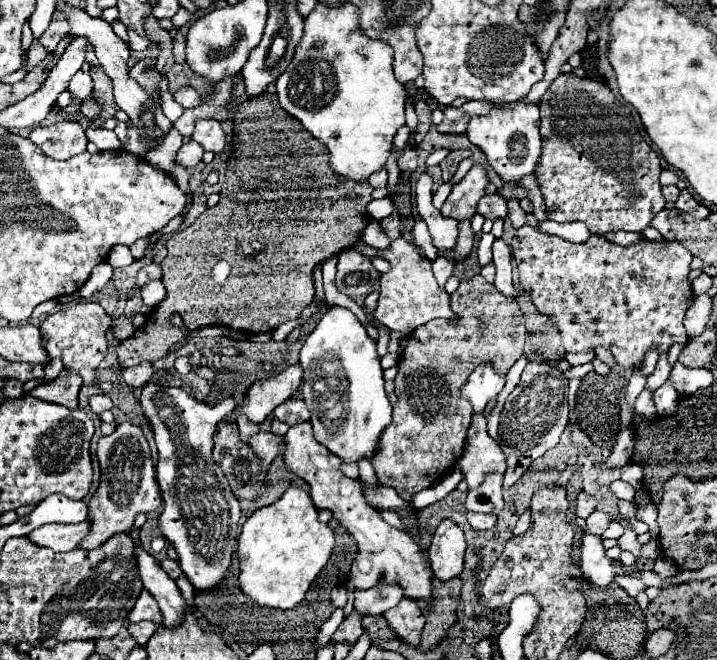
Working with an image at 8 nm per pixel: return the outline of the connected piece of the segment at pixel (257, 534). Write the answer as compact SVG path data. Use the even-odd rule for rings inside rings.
M290 487L276 503L256 509L242 525L238 537L240 589L260 607L292 609L308 591L314 577L328 563L334 549L334 531L320 523L310 495Z

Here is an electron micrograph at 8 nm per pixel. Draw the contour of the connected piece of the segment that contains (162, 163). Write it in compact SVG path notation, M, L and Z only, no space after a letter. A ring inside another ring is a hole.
M172 129L168 135L162 137L162 141L160 141L156 147L152 147L152 149L146 153L146 161L148 161L154 169L172 173L172 169L180 167L180 165L176 163L176 153L178 153L180 147L182 147L182 135L178 135L178 131Z

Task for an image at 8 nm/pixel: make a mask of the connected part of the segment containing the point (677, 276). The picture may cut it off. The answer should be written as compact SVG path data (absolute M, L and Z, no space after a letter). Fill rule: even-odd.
M524 225L512 239L512 257L518 265L522 291L532 299L536 309L554 323L566 353L586 353L602 345L612 351L622 369L628 369L636 367L650 349L658 349L662 355L672 345L686 345L688 341L682 321L694 301L688 281L692 255L678 243L646 241L622 247L596 235L592 235L586 243L570 243L554 235L544 235L532 225Z

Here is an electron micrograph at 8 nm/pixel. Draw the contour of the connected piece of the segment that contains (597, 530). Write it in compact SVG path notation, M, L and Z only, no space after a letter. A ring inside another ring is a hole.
M594 511L588 519L586 519L586 525L584 525L584 533L594 533L594 535L602 535L606 529L608 529L608 525L610 525L610 515L606 515L606 513L602 513L602 511Z

